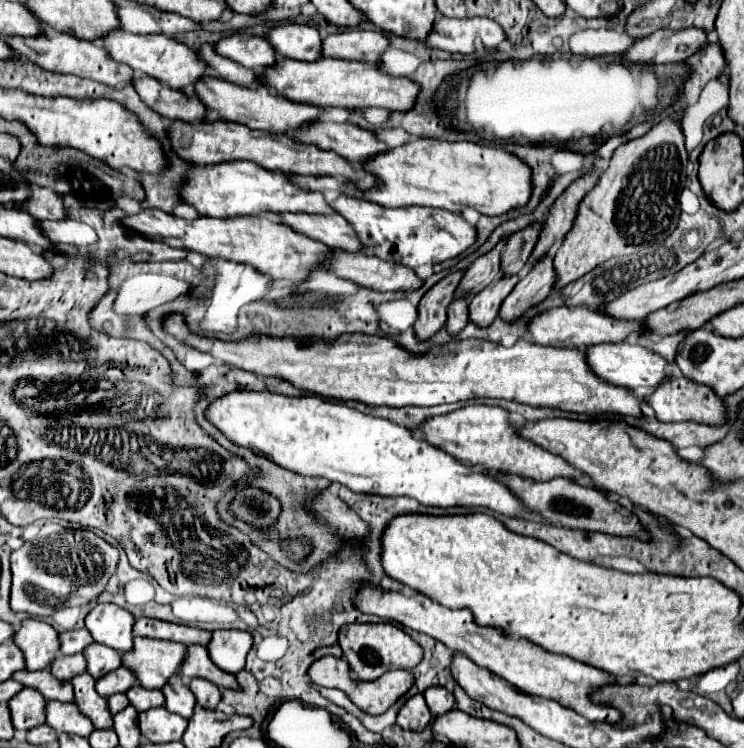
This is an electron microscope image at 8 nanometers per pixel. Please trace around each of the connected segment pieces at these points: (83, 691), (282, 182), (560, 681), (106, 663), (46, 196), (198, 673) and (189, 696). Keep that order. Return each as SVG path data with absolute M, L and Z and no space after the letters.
M81 673L71 683L75 687L75 705L93 721L95 729L113 729L113 715L109 713L107 701L95 691L95 679L89 673Z
M229 161L209 167L189 169L189 179L181 187L185 203L193 205L199 213L209 217L239 217L239 215L263 215L263 213L335 213L323 199L321 191L299 189L285 173L271 173L251 161Z
M373 585L359 589L357 605L359 605L359 609L363 609L363 613L373 613L383 619L397 621L407 629L425 633L425 635L445 643L451 651L467 655L473 663L503 677L507 683L511 683L515 689L519 689L523 693L553 699L553 701L561 703L563 707L573 709L575 713L587 717L589 721L619 723L623 719L623 713L619 709L615 709L613 705L607 705L603 701L595 701L591 697L593 691L603 689L605 685L617 683L613 677L609 677L607 673L603 673L591 665L583 665L571 657L547 653L547 651L539 649L537 645L531 645L523 639L503 637L497 629L479 627L473 623L471 611L467 611L467 609L447 609L447 607L431 601L425 595L405 597L397 589L381 591Z
M93 643L89 645L89 649L85 649L85 657L87 657L87 671L95 677L95 679L101 679L103 675L119 669L123 665L121 661L121 653L107 647L107 645L99 645L99 643Z
M39 185L31 187L31 201L27 201L27 205L23 205L23 211L31 213L33 217L39 217L41 221L45 219L65 219L67 217L67 209L63 203L63 197L51 189L43 189Z
M191 645L187 649L187 661L183 661L183 671L181 675L189 675L189 677L201 677L207 679L211 683L215 683L217 687L225 687L225 689L239 689L237 677L231 673L221 671L209 657L207 649L203 649L201 645Z
M175 677L175 681L169 681L165 687L163 687L163 695L167 699L165 707L171 711L171 713L177 713L181 715L183 719L191 719L193 715L193 709L195 709L195 695L191 693L191 689L187 689L179 677Z

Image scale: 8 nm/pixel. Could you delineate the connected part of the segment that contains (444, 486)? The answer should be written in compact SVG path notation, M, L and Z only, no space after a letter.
M233 391L209 405L207 417L215 427L219 427L227 439L237 445L249 447L251 451L271 459L273 463L291 469L307 477L325 477L349 487L355 493L373 493L381 497L413 497L421 505L431 507L487 507L505 517L525 517L529 511L511 493L511 489L485 473L485 469L475 469L463 465L453 455L435 449L425 439L419 439L409 429L381 417L373 417L351 409L343 403L329 401L319 395L287 397L271 391Z

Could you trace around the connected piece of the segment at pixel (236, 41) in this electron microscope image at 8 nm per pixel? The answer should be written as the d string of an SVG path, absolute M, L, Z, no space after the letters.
M237 33L233 37L223 39L215 51L223 57L231 57L243 67L255 67L255 69L267 69L277 63L277 53L273 45L265 39L251 37L247 33Z

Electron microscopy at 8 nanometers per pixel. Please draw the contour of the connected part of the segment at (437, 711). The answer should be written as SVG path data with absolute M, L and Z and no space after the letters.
M435 687L435 689L427 689L425 691L425 701L433 713L433 717L445 715L449 711L455 709L455 697L451 691L443 689L443 687Z

